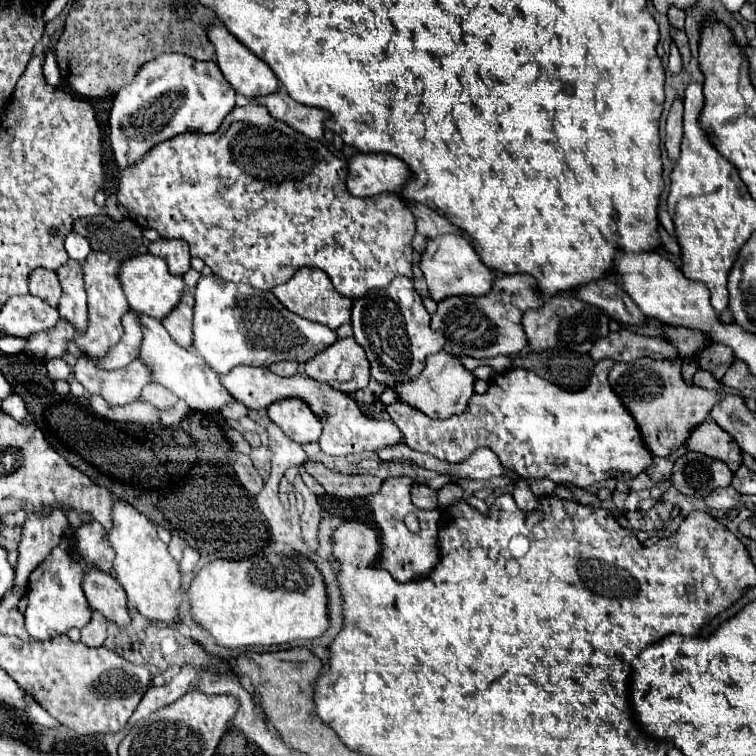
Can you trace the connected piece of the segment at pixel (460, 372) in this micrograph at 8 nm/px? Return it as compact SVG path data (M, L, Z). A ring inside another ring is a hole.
M439 351L427 359L425 369L417 377L413 377L411 381L405 379L401 383L395 383L391 389L395 391L399 401L425 413L427 417L445 419L445 417L463 413L467 409L467 401L473 395L473 381L475 377L461 365L461 361L455 355L447 351Z

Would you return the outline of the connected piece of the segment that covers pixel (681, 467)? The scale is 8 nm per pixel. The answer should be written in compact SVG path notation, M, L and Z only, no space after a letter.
M685 453L675 461L669 481L685 495L707 497L713 489L731 485L733 471L719 459Z

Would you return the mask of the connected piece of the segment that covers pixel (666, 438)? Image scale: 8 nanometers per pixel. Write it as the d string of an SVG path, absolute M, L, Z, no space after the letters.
M637 359L633 363L615 363L609 371L609 385L621 403L633 413L637 429L643 437L645 447L655 457L665 457L671 451L679 449L693 425L699 425L713 409L719 395L703 387L685 385L679 373L679 361L655 361L655 359Z

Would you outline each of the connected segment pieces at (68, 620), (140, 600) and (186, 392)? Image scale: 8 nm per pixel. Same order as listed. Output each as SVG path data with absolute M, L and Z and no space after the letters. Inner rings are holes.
M63 535L59 545L47 555L47 559L31 573L29 577L29 593L27 593L27 611L25 611L25 627L33 639L45 641L55 635L63 635L69 629L83 629L91 621L91 607L81 589L83 567L73 555L73 537Z
M113 499L113 503L115 527L107 533L107 537L113 549L117 551L115 557L117 581L123 585L127 599L139 609L141 615L145 615L151 621L163 621L167 625L177 623L179 605L185 595L181 591L181 571L177 561L169 555L167 545L157 537L155 525L143 513L139 513L135 507L119 499Z
M139 313L139 323L141 323L141 333L143 333L139 359L145 363L145 367L149 369L155 383L161 383L163 387L171 389L177 397L187 401L187 405L191 409L199 409L199 411L221 409L221 405L225 405L233 399L233 397L229 397L227 389L219 383L217 373L213 373L209 369L209 365L205 365L203 357L197 355L197 351L193 351L193 349L179 347L171 339L171 335L167 333L167 329L161 325L159 319Z

